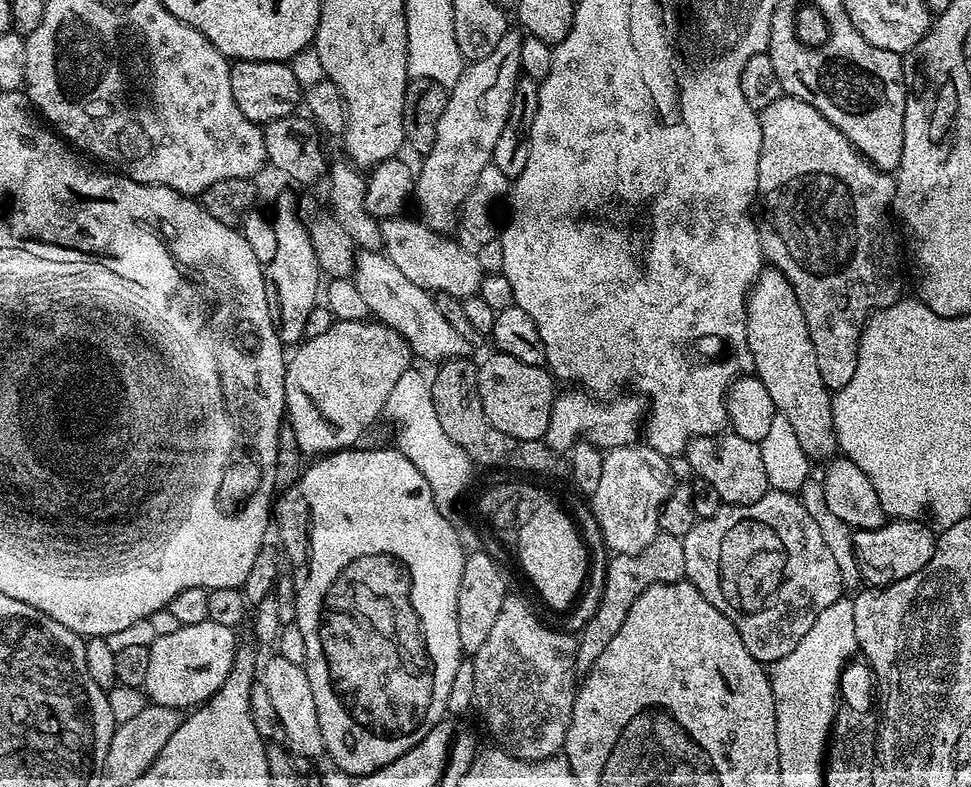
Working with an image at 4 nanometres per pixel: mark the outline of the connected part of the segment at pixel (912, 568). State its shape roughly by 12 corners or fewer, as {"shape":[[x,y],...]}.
{"shape":[[889,519],[857,531],[853,552],[868,586],[918,574],[937,533]]}

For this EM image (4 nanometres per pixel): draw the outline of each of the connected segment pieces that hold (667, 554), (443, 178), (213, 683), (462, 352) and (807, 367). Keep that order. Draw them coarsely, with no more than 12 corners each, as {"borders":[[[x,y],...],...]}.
{"borders":[[[683,539],[613,555],[600,601],[576,636],[587,674],[642,590],[685,579]],[[509,30],[450,85],[414,204],[435,232],[458,224],[492,163],[522,79]],[[206,619],[156,637],[144,696],[192,710],[234,666],[237,629]],[[357,251],[350,277],[369,313],[413,357],[443,362],[470,346],[436,297],[383,251]],[[765,266],[748,291],[754,375],[799,451],[837,455],[794,286]]]}

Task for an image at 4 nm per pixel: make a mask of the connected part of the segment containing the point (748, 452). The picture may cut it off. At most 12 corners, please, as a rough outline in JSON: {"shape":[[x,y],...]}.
{"shape":[[728,430],[688,443],[724,504],[770,491],[760,445]]}

